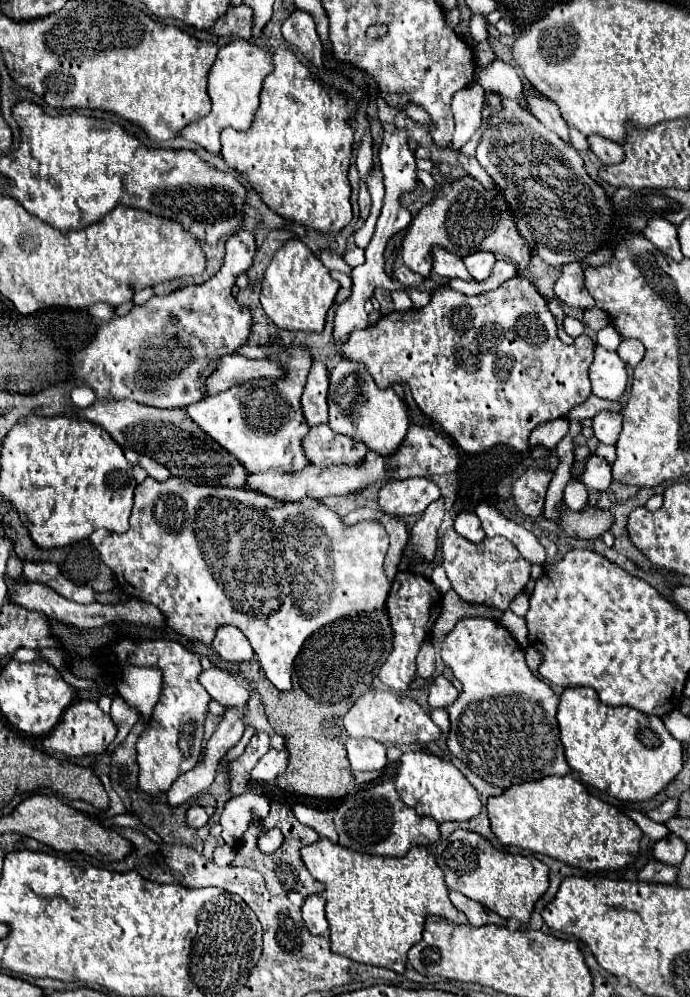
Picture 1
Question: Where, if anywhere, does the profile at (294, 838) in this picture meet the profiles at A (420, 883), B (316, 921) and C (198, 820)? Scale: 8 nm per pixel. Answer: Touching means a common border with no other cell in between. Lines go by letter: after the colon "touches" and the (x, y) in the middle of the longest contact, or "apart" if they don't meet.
A: touches (307, 868)
B: touches (313, 894)
C: apart

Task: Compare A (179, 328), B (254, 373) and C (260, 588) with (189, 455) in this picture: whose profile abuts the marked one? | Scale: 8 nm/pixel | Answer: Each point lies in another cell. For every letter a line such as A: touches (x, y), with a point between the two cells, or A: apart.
A: touches (141, 403)
B: apart
C: touches (191, 482)

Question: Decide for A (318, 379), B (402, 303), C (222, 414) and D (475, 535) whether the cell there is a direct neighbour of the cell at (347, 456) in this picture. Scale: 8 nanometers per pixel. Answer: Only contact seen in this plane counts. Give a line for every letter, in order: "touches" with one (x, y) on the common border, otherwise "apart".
A: touches (318, 425)
B: apart
C: touches (302, 449)
D: apart

